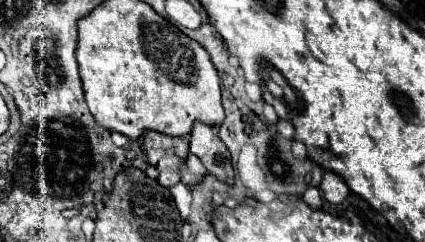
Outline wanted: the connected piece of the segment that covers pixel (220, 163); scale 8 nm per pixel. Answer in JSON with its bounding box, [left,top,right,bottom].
[190,122,234,184]

